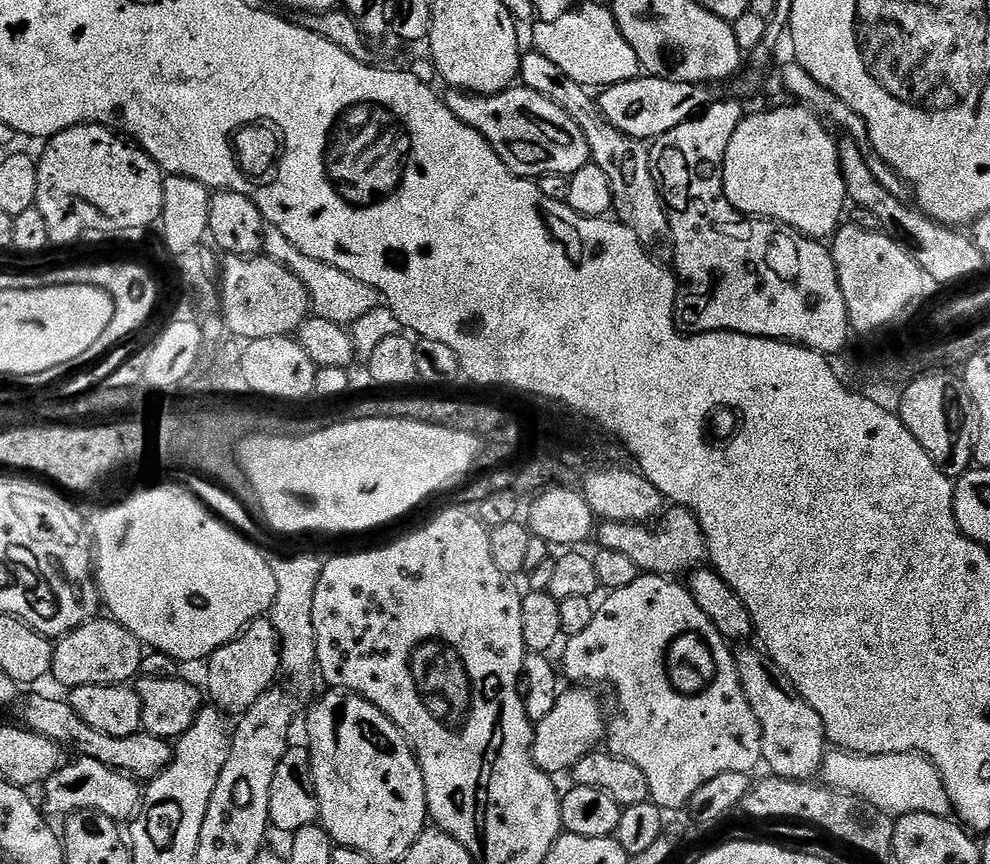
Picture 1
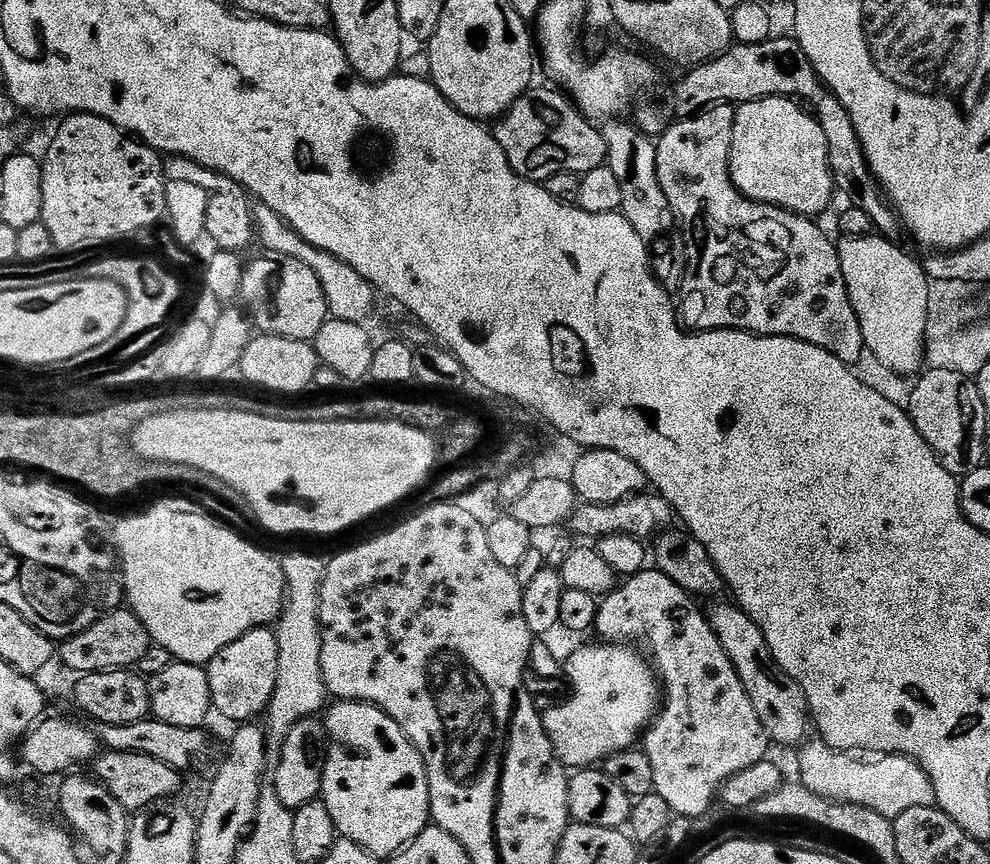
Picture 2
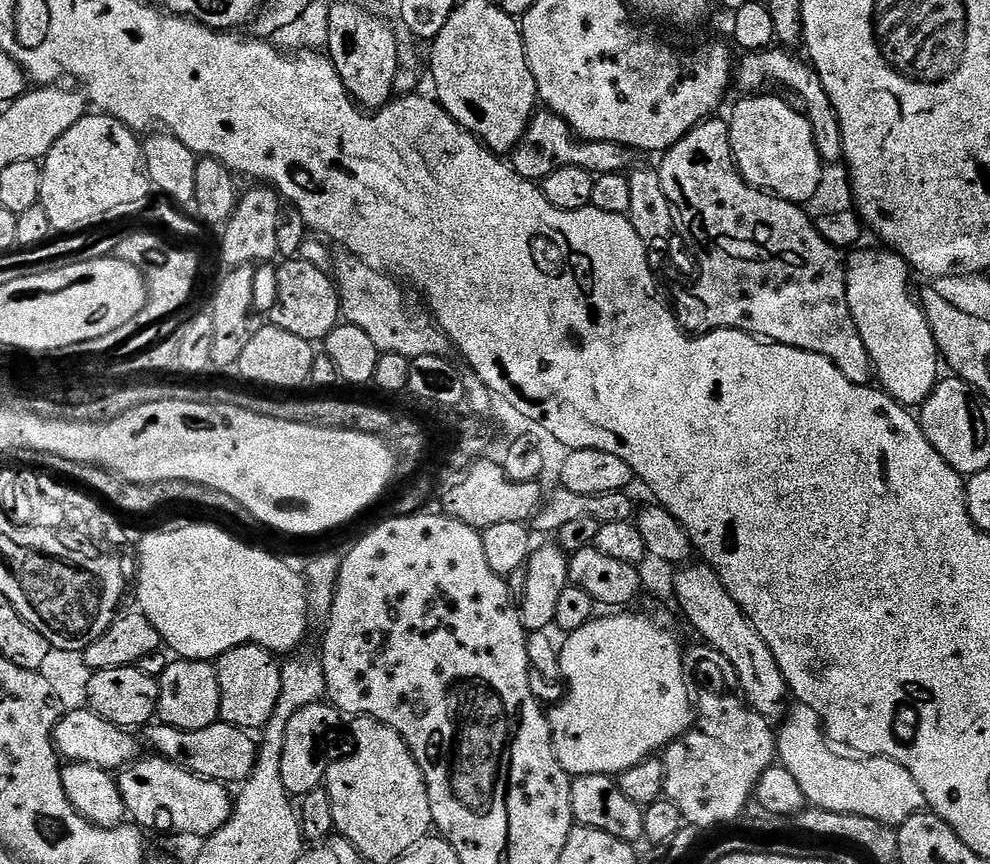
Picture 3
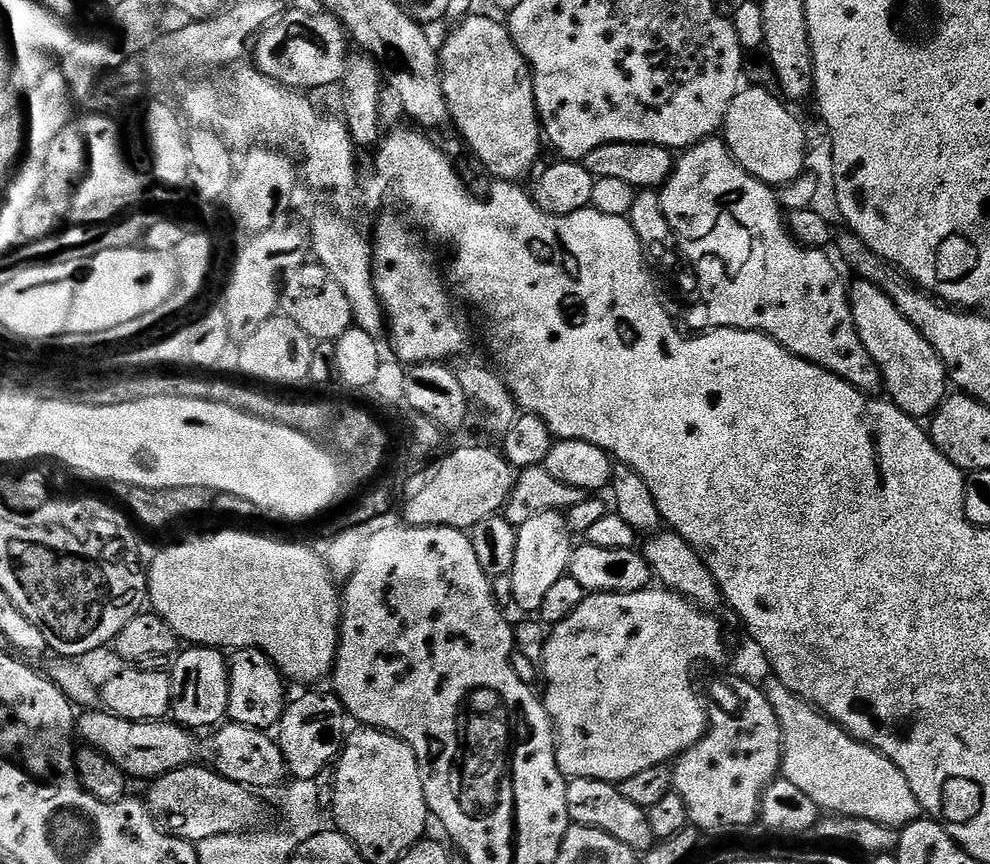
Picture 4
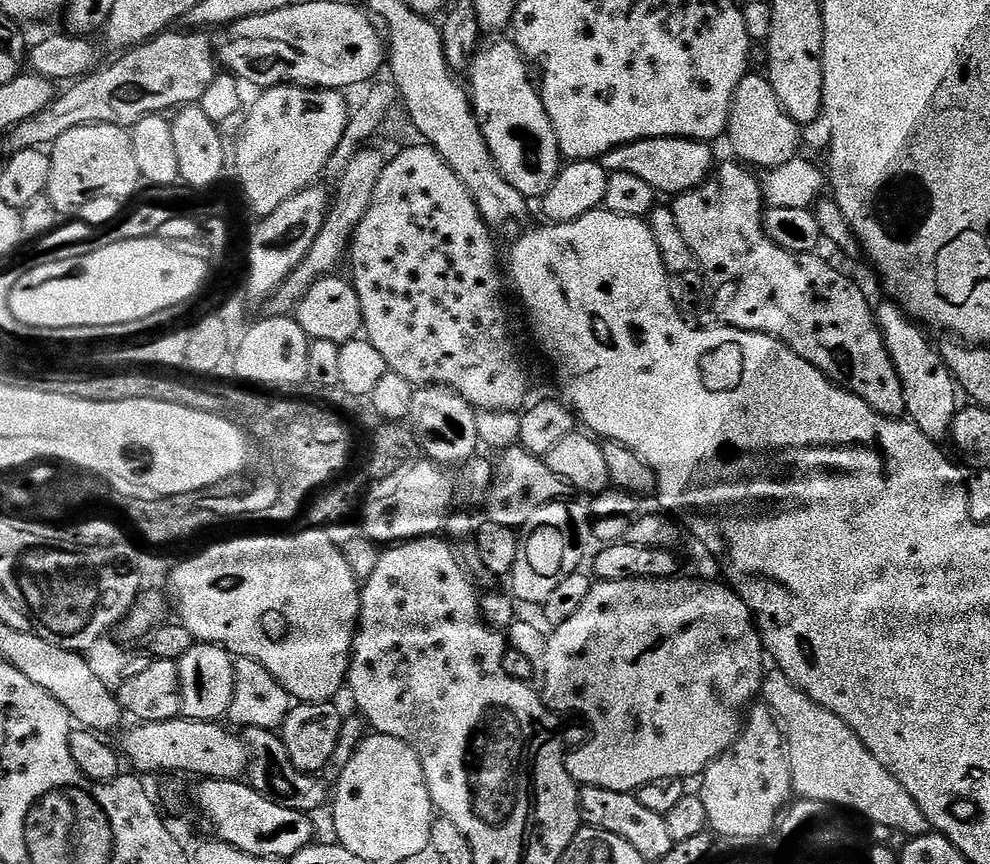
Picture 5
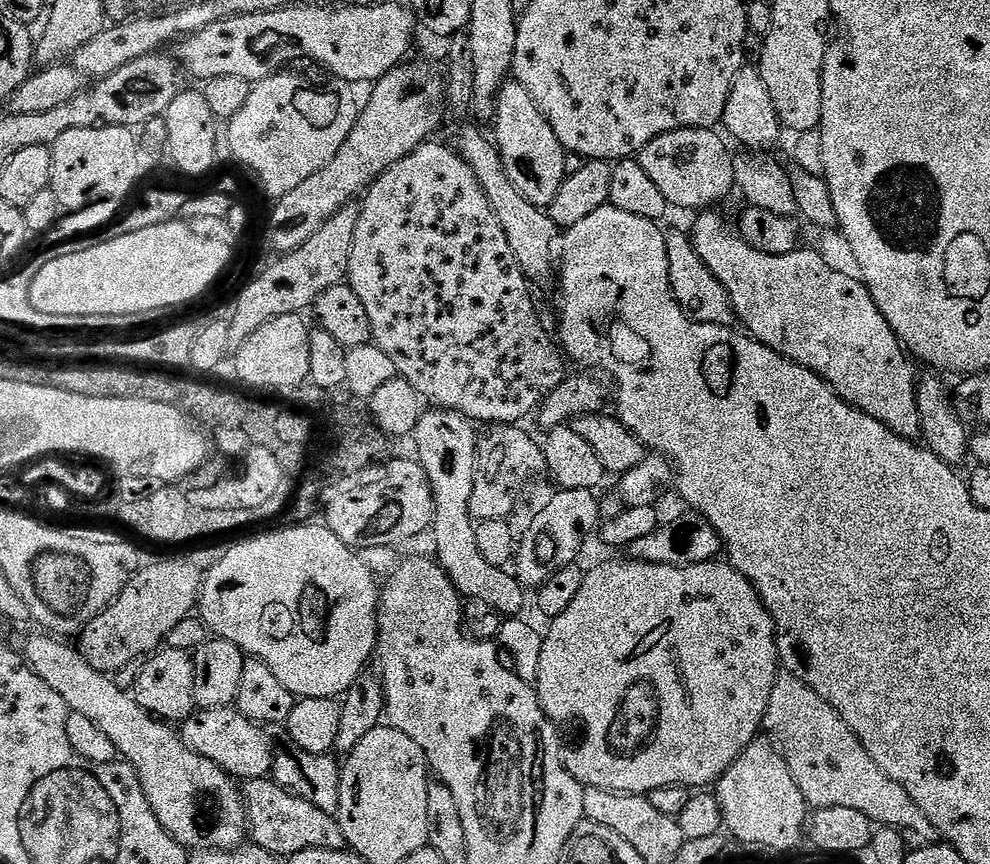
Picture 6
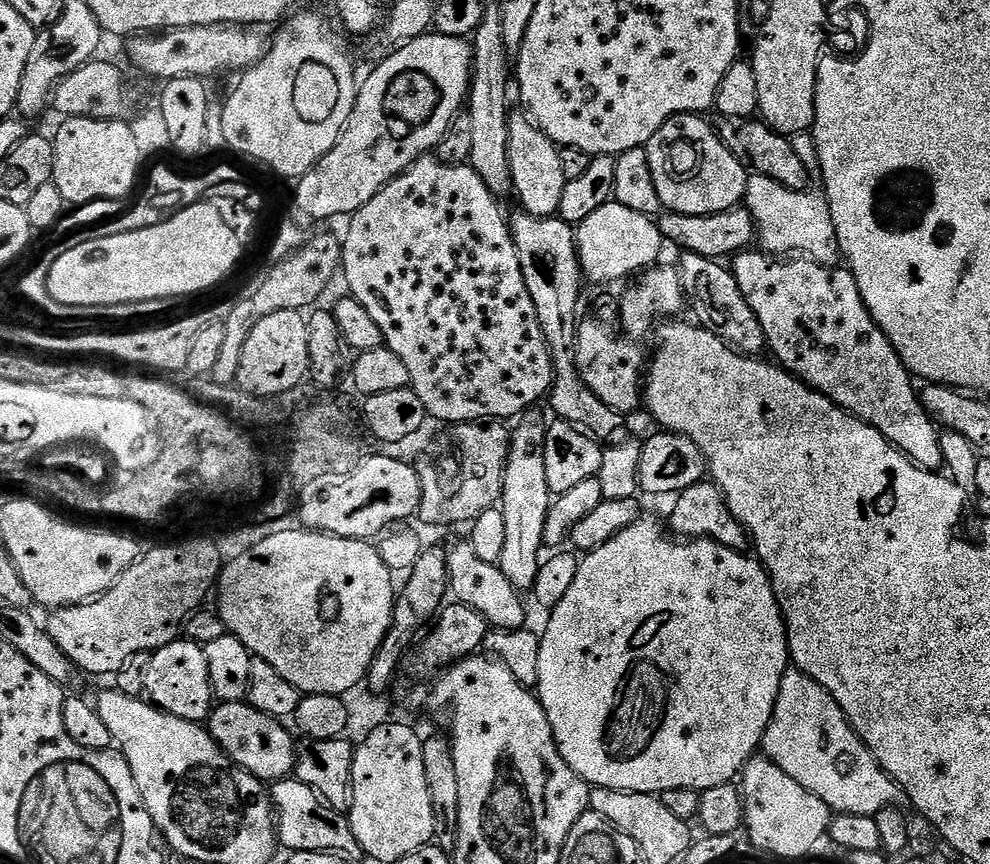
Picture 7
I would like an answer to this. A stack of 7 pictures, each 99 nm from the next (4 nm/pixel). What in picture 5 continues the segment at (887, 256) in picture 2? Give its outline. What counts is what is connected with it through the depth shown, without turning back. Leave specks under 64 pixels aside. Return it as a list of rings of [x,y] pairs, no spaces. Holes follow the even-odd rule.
[[[887,303],[875,309],[876,325],[880,327],[880,333],[886,342],[886,350],[894,362],[894,370],[898,370],[902,394],[906,394],[907,419],[916,424],[918,430],[922,430],[922,434],[926,434],[931,440],[943,441],[943,436],[945,439],[951,433],[952,423],[958,411],[956,379],[948,369],[941,349],[935,348],[924,337],[925,329],[919,323],[913,322],[899,303]]]

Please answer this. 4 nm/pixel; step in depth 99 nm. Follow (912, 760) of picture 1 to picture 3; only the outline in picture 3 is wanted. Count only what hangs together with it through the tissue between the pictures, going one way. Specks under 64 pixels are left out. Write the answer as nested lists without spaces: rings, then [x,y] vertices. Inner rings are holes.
[[[796,702],[793,705],[783,717],[784,725],[778,728],[778,760],[786,770],[790,770],[790,774],[794,774],[798,786],[802,786],[805,801],[811,807],[858,814],[862,818],[874,818],[893,826],[902,825],[906,818],[925,811],[922,790],[918,782],[910,778],[910,770],[906,770],[906,766],[885,756],[853,758],[841,754],[826,739],[818,714],[814,714],[814,710],[805,704]]]

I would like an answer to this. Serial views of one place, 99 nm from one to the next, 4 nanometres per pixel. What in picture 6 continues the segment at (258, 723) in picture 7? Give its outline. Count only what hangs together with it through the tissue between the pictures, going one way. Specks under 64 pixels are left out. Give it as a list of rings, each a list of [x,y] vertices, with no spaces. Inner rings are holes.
[[[235,706],[202,708],[192,713],[182,724],[184,743],[202,758],[210,758],[237,781],[262,780],[272,770],[272,742],[269,733],[253,720],[247,720]]]

